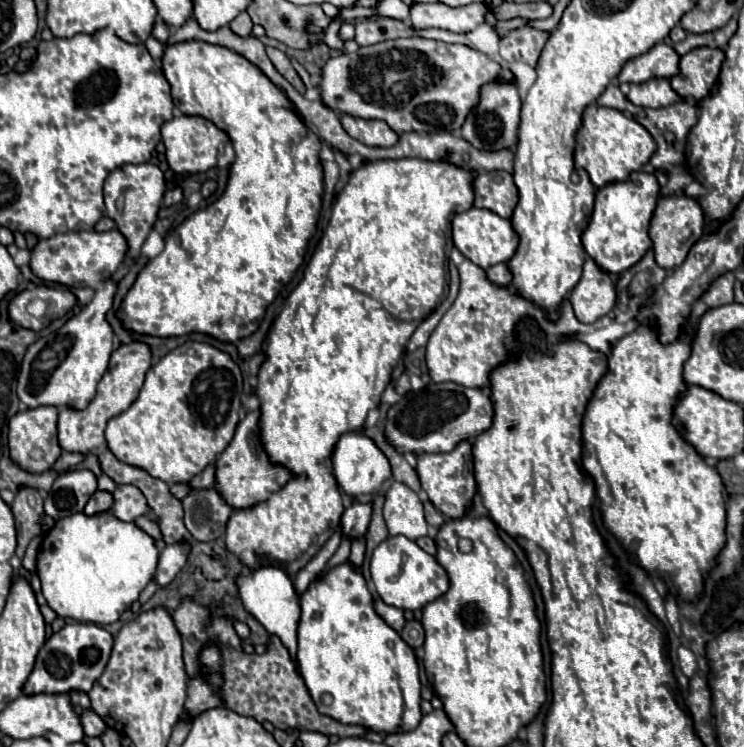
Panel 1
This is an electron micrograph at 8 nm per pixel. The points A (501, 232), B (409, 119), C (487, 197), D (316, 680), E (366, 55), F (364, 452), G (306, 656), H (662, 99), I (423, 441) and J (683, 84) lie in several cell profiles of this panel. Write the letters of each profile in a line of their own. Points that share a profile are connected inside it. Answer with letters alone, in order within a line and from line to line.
A
B E
C
D G
F
H
I
J

